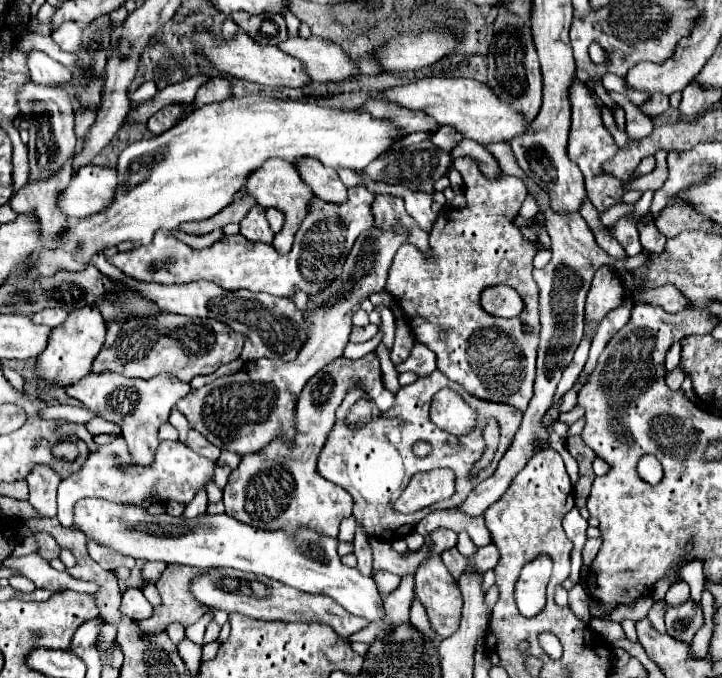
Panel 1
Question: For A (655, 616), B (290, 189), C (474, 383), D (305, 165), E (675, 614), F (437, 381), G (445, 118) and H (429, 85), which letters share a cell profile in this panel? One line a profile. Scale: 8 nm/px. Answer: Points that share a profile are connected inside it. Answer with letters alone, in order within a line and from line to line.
A
B
C
D
E
F
G H

